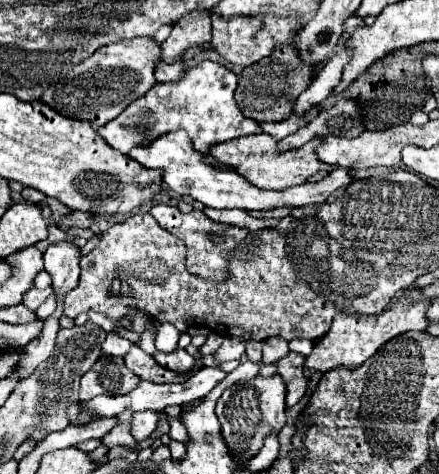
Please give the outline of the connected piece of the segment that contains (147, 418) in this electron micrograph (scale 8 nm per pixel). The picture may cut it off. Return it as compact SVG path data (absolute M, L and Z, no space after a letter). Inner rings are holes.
M150 410L135 412L132 414L132 424L130 424L130 432L134 436L136 442L142 442L150 436L154 436L154 430L158 426L158 416Z

